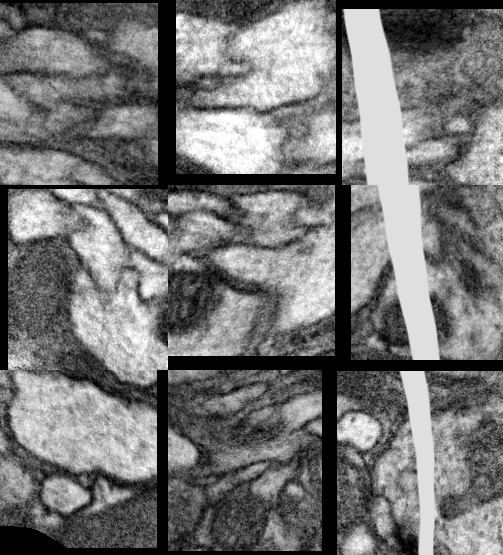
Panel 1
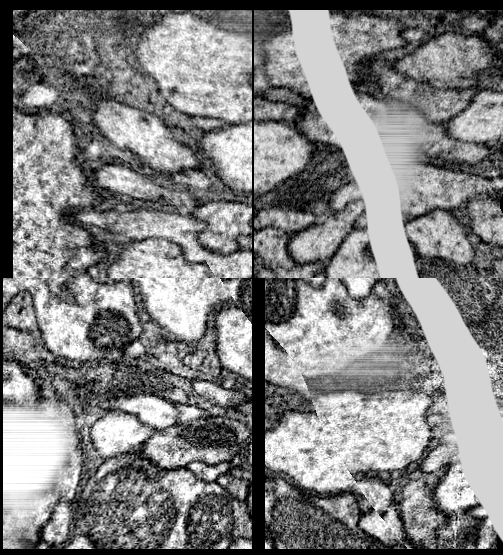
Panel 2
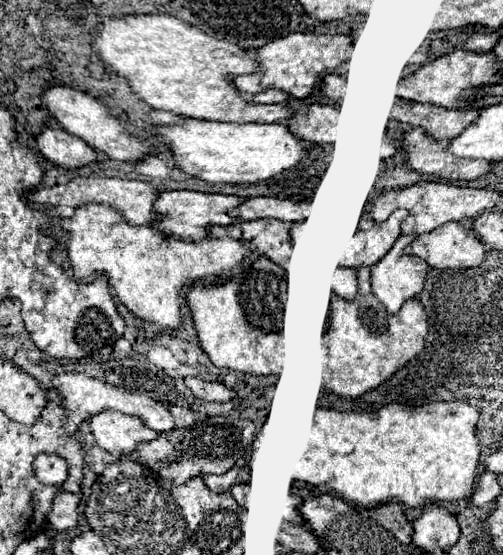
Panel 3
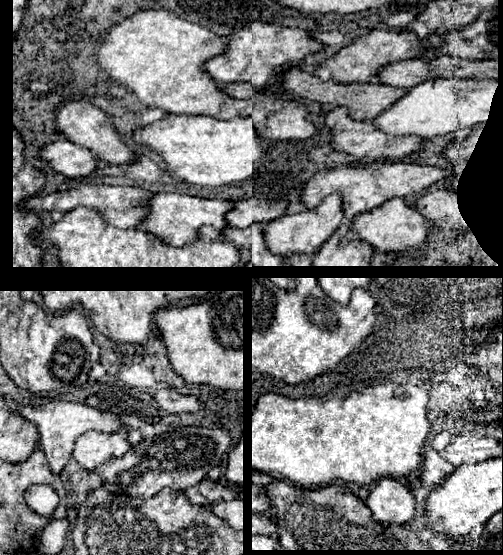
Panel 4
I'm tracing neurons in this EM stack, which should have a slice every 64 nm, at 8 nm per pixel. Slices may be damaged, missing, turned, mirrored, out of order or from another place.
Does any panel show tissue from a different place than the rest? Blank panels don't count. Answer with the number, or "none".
none

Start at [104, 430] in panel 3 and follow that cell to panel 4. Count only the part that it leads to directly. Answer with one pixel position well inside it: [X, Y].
[92, 450]

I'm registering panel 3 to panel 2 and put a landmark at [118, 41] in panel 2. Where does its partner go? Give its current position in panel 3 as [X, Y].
[82, 34]

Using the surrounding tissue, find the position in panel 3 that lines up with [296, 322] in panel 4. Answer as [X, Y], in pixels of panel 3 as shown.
[346, 331]

